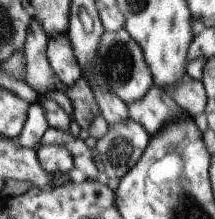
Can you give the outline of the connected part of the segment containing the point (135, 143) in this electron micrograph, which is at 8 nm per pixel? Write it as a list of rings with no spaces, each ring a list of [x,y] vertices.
[[[126,117],[106,129],[96,140],[92,154],[98,156],[106,177],[120,179],[140,157],[149,135],[133,119]]]

